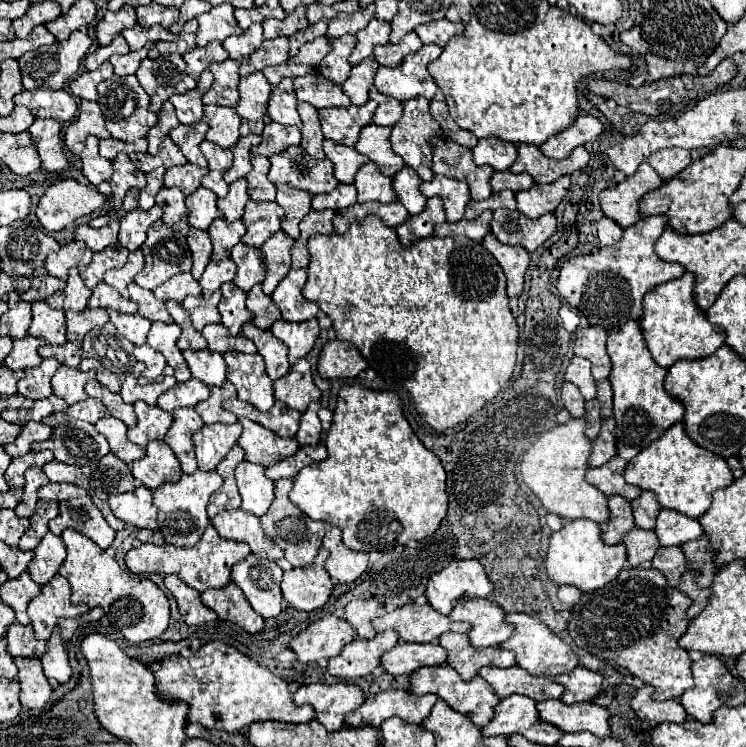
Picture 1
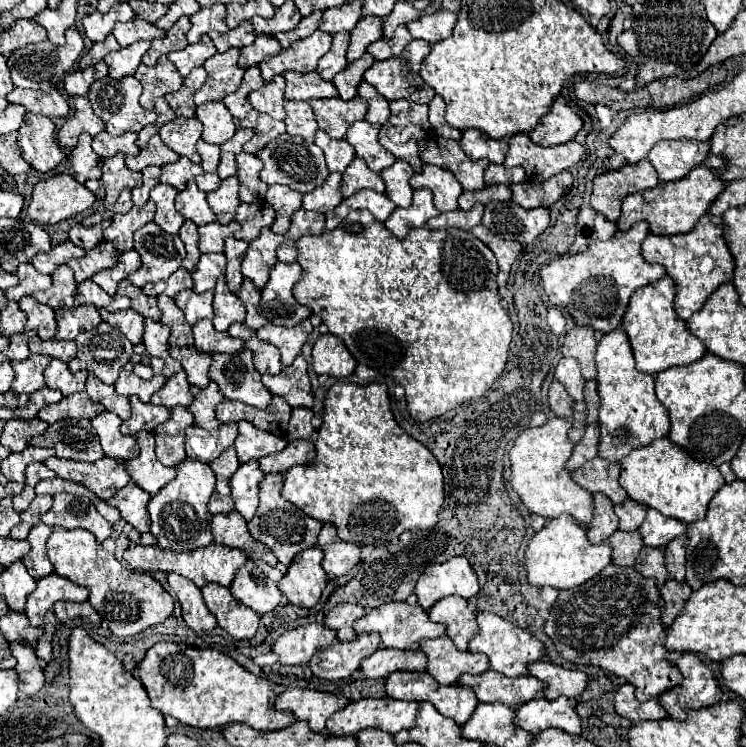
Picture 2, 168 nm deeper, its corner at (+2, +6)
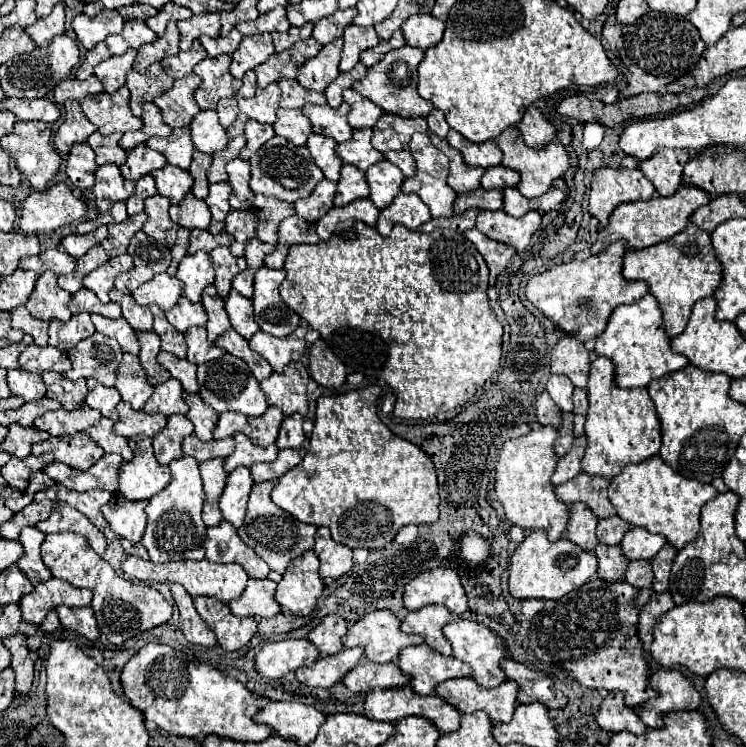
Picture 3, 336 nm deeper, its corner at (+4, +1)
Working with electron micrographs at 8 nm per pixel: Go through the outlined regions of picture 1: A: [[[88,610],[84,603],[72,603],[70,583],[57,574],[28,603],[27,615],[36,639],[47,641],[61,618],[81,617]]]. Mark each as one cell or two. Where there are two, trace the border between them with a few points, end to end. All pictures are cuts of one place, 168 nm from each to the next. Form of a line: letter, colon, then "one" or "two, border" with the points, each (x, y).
A: one

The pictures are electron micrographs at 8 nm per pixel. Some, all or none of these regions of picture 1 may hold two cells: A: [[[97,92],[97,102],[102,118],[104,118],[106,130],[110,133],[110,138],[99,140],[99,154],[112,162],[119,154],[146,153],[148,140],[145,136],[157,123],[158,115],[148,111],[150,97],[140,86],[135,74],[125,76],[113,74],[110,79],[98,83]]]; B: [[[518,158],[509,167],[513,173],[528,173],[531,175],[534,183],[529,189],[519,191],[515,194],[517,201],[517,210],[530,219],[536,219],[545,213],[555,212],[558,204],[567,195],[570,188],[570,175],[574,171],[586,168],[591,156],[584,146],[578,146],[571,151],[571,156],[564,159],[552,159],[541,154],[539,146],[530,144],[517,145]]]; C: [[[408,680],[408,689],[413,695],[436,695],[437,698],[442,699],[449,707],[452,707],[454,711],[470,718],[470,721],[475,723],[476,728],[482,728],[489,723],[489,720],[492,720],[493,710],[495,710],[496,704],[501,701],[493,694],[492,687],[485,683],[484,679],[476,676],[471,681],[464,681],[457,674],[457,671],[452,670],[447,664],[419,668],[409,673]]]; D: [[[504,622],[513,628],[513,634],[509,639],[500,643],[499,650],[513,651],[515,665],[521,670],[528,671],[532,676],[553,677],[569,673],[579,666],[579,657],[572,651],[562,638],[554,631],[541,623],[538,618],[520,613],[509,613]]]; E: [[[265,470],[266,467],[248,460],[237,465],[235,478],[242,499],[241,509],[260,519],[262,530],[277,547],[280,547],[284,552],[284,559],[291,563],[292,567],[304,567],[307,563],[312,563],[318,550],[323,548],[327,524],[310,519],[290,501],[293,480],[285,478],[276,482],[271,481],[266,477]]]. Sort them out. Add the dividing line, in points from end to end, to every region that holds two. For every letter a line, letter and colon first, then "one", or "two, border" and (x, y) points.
A: two, border (110, 136), (126, 142), (144, 138)
B: two, border (569, 176), (563, 174), (546, 183), (534, 182)
C: one
D: one
E: two, border (274, 481), (271, 502), (267, 510), (259, 518)

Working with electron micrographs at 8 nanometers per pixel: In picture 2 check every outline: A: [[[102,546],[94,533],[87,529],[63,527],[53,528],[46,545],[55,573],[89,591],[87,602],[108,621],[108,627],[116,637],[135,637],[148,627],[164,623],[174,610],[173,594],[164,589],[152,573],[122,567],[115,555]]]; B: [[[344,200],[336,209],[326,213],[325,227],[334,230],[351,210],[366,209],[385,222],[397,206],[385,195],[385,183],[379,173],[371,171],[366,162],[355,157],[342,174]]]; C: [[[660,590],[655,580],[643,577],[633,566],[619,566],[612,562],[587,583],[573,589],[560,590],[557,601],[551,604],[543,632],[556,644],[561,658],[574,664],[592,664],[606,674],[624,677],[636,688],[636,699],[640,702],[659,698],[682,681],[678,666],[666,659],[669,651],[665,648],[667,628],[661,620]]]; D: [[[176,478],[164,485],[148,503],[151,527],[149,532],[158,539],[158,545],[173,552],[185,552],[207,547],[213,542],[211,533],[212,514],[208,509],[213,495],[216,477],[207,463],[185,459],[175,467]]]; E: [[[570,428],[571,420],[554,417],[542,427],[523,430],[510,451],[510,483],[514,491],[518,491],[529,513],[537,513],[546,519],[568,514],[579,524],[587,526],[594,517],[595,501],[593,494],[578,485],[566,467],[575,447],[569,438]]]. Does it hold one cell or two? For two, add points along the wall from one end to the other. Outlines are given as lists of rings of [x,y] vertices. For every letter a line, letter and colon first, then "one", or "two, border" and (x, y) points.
A: one
B: two, border (384, 193), (363, 189), (345, 198)
C: one
D: one
E: one

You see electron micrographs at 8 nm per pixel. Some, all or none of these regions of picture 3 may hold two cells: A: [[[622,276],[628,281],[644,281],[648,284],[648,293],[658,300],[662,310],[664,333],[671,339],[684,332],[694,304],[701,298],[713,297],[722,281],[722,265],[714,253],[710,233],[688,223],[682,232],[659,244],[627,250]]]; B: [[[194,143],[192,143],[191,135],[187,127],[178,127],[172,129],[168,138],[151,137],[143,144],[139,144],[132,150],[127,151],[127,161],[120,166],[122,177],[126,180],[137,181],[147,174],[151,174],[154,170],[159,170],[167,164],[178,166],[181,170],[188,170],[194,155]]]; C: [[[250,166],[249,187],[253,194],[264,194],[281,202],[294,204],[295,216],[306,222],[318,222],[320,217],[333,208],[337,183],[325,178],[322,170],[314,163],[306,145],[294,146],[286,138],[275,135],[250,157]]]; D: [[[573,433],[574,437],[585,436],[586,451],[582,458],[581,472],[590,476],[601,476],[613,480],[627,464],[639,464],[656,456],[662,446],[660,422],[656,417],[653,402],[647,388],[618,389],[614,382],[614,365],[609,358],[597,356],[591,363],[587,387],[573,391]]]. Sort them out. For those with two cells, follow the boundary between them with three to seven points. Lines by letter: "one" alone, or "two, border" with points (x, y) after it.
A: one
B: two, border (144, 143), (151, 149), (155, 149), (167, 163)
C: two, border (324, 176), (306, 197), (301, 197), (293, 203)
D: two, border (585, 388), (588, 403), (583, 424), (585, 435)

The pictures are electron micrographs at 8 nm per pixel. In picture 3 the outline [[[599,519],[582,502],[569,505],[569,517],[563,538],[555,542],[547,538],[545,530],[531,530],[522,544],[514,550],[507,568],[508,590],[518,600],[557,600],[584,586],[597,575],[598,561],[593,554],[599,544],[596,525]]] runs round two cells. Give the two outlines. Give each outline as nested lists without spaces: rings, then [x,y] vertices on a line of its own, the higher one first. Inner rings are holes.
[[[582,502],[569,505],[569,517],[563,538],[580,546],[585,552],[593,552],[599,544],[596,525],[599,519]]]
[[[531,530],[522,544],[514,550],[507,568],[508,590],[518,600],[557,600],[584,586],[597,575],[598,561],[593,552],[585,552],[580,546],[559,538],[555,542],[547,538],[545,530]]]

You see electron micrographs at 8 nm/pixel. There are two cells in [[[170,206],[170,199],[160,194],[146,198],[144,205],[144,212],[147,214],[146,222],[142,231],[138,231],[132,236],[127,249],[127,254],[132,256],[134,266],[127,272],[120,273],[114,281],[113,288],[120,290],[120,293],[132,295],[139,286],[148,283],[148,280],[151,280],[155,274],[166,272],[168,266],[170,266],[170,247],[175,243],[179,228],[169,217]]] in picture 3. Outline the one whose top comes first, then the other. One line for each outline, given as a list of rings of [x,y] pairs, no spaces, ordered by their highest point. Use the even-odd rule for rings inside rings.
[[[160,194],[146,198],[144,212],[147,214],[147,219],[141,231],[166,247],[173,246],[179,228],[169,217],[170,206],[170,199]]]
[[[141,231],[132,236],[127,254],[132,256],[134,266],[127,272],[120,273],[113,287],[123,294],[132,295],[155,274],[166,272],[171,262],[170,247],[152,240]]]

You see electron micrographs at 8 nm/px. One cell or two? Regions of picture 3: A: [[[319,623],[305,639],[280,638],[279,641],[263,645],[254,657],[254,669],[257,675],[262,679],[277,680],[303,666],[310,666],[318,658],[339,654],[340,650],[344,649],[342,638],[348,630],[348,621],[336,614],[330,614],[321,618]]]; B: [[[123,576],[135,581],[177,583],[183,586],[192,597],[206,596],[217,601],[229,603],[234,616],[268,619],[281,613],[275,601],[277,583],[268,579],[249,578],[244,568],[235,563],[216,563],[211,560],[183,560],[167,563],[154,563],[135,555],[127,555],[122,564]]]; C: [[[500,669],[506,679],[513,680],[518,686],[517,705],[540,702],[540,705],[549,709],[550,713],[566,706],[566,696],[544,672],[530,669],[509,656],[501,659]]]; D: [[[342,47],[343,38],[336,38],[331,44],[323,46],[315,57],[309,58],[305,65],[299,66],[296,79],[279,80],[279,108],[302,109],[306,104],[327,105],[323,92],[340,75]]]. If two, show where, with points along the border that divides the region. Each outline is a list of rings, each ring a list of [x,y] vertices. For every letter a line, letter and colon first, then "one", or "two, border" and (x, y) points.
A: two, border (304, 639), (307, 639), (321, 656)
B: two, border (249, 578), (240, 595), (228, 602)
C: one
D: two, border (294, 79), (308, 89), (322, 92)

